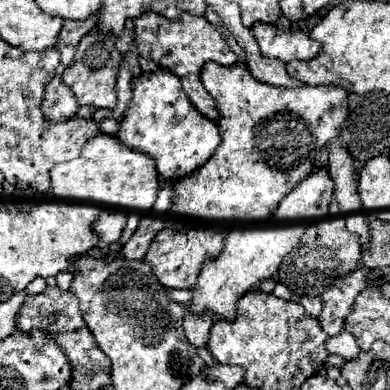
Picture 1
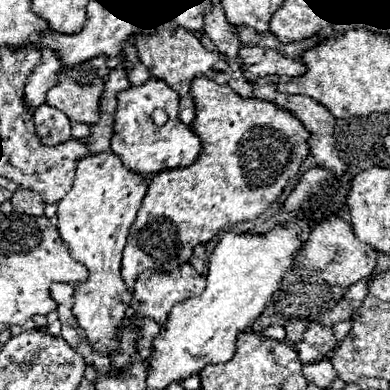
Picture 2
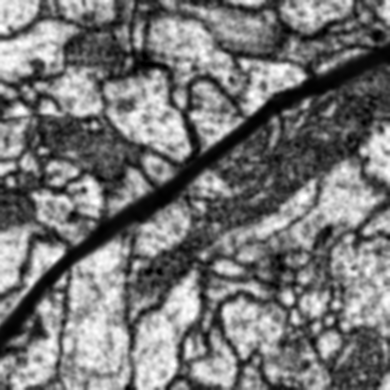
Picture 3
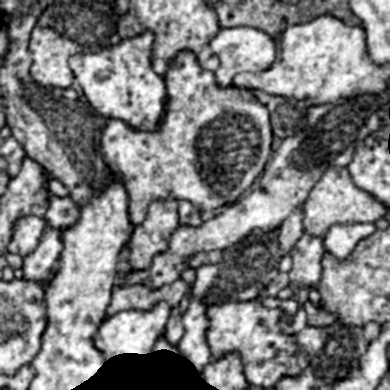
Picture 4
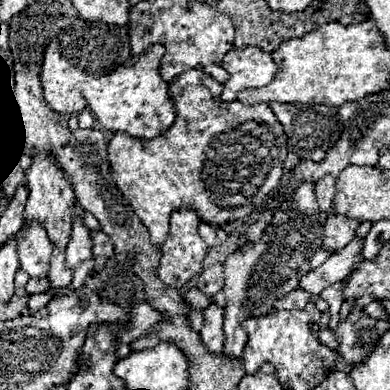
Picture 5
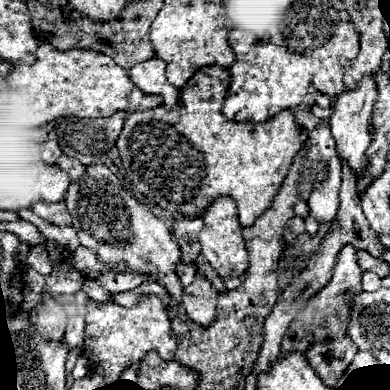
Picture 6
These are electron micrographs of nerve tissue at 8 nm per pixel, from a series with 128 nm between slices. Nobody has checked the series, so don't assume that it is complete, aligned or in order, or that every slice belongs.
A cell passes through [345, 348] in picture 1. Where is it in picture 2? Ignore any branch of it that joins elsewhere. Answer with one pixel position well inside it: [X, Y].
[321, 374]

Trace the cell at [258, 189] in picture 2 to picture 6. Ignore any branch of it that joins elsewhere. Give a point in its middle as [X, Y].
[178, 158]

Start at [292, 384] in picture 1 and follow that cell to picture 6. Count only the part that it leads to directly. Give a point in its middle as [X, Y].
[112, 337]

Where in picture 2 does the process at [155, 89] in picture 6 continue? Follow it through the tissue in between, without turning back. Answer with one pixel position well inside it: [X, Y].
[258, 62]

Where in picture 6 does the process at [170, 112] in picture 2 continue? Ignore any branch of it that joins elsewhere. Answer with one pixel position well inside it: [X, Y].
[263, 79]

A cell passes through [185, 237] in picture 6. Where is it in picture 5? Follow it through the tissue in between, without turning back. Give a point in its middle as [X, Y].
[214, 237]

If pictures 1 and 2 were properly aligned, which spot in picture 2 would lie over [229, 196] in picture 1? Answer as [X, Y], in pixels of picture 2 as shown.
[215, 192]

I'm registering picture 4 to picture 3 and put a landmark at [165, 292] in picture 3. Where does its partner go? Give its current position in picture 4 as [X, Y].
[146, 293]

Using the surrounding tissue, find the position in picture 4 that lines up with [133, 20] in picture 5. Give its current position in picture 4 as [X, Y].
[123, 3]

